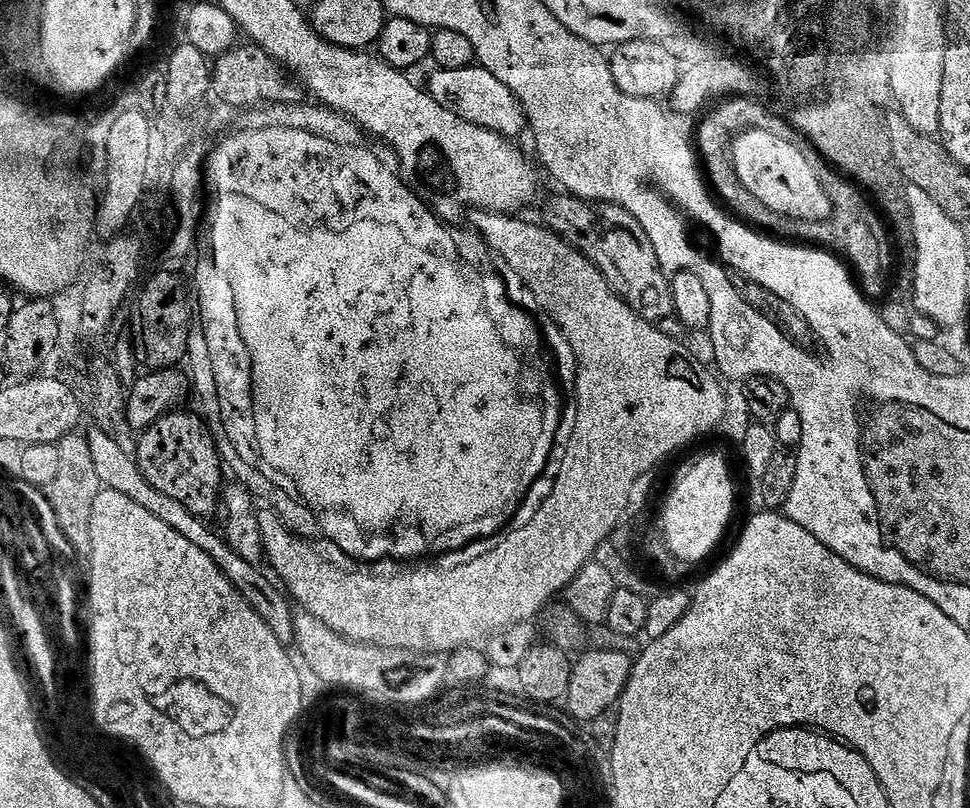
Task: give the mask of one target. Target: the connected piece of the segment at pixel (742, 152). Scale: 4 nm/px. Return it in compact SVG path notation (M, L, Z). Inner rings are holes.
M763 126L741 131L732 143L732 161L742 178L742 186L778 214L791 220L822 222L832 216L833 197L828 196L818 173L812 169L808 156L796 144L791 144L776 132L767 132Z

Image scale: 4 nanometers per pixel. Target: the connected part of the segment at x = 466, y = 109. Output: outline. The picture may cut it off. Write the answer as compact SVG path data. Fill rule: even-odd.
M473 66L462 70L442 68L433 73L426 83L426 91L432 95L434 102L438 102L438 106L450 110L450 114L458 114L458 118L474 122L474 126L496 132L499 136L516 138L520 131L525 131L526 117L520 99L502 82L498 82L490 70Z

